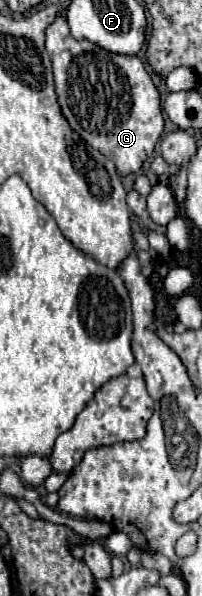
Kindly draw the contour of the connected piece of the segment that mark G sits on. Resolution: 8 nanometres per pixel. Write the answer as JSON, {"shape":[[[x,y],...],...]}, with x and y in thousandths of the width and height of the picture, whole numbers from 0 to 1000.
{"shape":[[[282,29],[233,49],[223,79],[262,106],[282,169],[351,216],[540,263],[599,297],[688,287],[817,213],[787,153],[698,99],[569,92],[450,69],[361,65],[322,29]]]}

